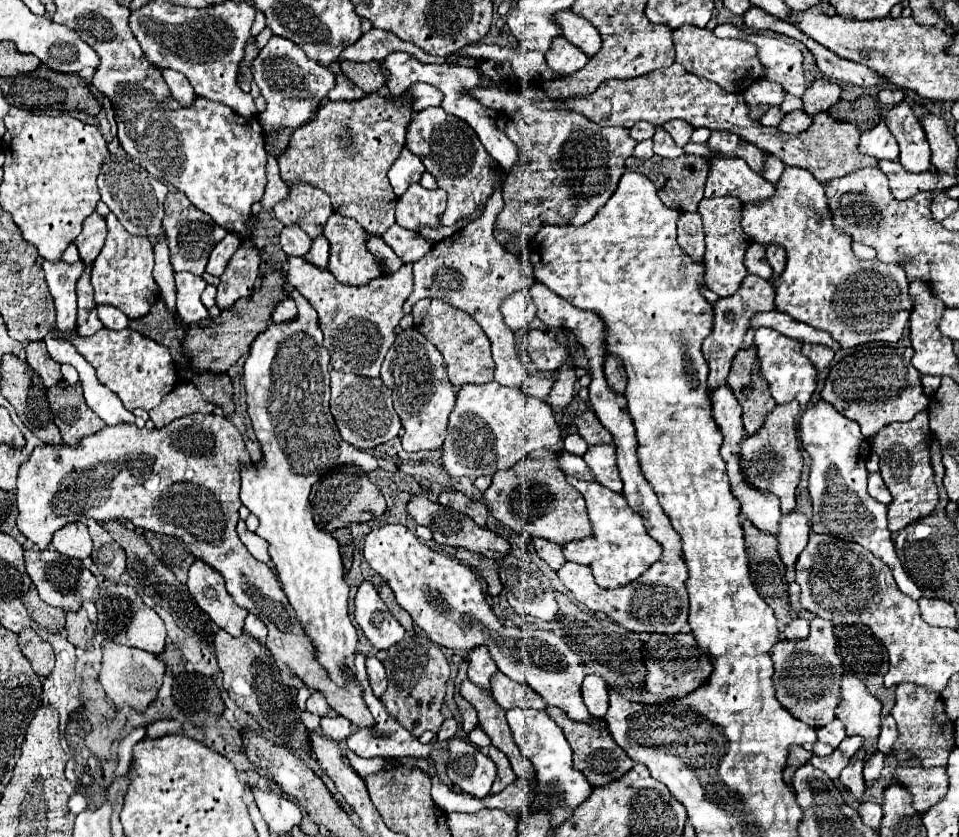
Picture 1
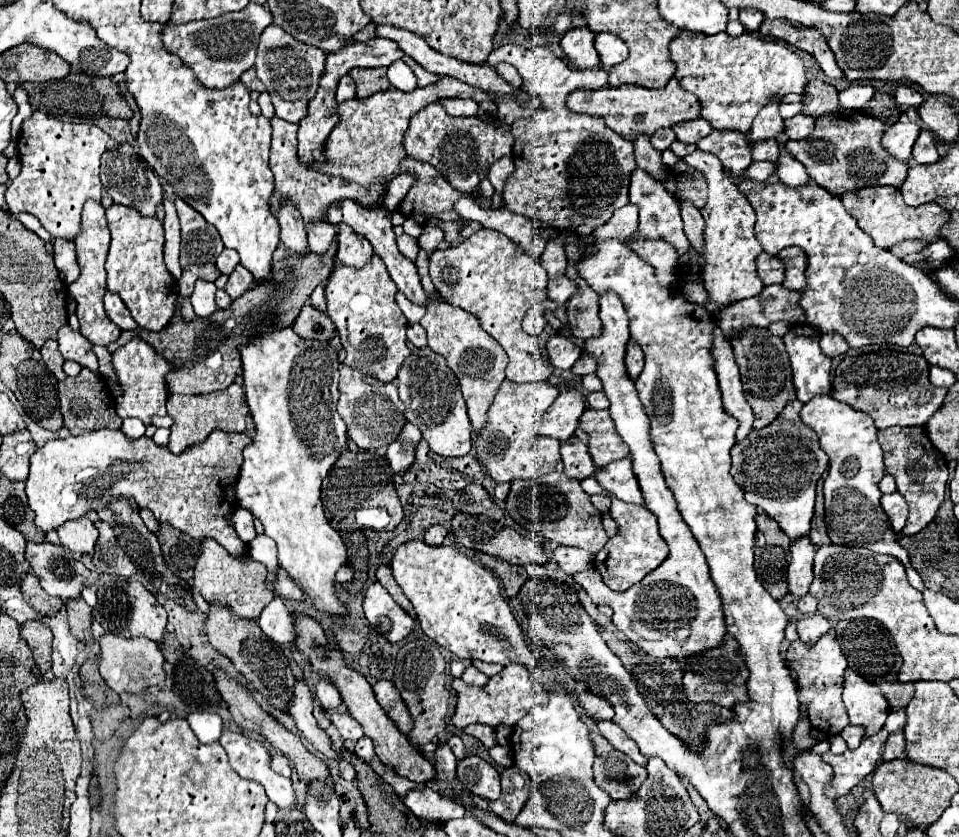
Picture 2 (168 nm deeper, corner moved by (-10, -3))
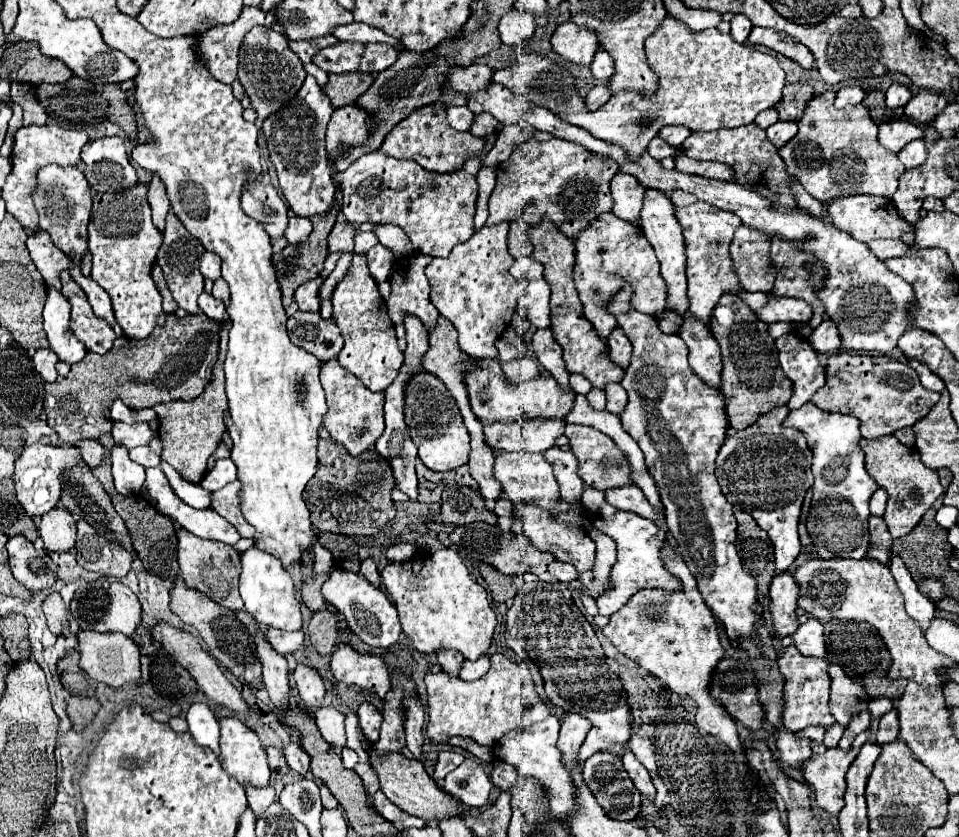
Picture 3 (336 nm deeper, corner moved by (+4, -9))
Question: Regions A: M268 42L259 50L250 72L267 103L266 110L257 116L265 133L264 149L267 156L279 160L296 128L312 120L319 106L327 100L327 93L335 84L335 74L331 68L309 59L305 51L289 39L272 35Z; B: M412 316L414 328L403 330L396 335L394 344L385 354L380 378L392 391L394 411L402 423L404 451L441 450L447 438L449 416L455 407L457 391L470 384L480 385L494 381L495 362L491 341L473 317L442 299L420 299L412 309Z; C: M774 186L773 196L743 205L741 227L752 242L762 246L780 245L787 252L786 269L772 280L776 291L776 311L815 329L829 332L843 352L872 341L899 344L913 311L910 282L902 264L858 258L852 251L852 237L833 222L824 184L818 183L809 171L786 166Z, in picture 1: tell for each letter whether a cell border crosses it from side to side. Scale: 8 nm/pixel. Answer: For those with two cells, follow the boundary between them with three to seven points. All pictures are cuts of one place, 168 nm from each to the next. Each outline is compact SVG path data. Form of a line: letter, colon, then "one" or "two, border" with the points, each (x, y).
A: two, border (295, 128), (282, 126), (265, 133)
B: two, border (413, 328), (416, 328), (438, 350), (443, 358), (448, 380), (457, 390)
C: one

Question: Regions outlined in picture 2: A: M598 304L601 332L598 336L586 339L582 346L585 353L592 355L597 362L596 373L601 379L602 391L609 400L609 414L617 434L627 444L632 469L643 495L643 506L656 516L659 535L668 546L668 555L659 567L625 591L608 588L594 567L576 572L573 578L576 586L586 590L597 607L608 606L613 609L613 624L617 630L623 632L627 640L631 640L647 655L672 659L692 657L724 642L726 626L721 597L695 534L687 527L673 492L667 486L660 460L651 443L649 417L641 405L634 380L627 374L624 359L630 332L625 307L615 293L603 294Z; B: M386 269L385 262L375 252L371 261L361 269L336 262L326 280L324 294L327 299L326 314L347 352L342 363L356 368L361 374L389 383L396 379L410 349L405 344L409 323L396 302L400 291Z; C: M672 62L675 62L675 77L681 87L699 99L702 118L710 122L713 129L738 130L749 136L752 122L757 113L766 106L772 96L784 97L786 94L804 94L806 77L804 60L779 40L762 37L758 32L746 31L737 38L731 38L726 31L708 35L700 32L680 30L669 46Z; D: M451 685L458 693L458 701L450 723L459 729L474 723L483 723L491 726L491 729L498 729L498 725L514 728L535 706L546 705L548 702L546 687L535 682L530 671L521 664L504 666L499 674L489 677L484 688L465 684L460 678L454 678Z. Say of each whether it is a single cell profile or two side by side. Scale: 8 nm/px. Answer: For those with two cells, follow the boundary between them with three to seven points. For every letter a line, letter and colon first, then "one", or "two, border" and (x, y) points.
A: one
B: one
C: one
D: one

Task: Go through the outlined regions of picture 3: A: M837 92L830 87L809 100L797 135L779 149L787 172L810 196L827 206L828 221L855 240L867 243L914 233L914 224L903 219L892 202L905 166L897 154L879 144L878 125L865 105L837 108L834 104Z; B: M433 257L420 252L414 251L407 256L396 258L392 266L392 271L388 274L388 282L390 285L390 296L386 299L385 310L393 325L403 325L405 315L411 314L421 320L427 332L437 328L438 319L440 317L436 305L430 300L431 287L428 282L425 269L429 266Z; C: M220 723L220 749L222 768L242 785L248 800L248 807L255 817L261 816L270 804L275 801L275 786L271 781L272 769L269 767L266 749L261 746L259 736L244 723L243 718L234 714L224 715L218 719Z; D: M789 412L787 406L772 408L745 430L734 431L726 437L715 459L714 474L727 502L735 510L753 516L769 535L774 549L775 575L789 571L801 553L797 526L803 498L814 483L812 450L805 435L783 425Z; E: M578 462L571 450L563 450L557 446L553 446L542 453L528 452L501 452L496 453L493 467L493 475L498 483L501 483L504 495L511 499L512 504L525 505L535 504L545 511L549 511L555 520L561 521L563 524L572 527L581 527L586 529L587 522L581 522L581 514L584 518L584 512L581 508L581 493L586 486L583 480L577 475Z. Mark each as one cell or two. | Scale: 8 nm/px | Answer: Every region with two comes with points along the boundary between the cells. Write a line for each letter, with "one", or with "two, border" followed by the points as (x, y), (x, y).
A: two, border (891, 199), (880, 195), (861, 193), (836, 197), (827, 206)
B: one
C: two, border (270, 779), (264, 786), (253, 786), (248, 782), (242, 785)
D: one
E: two, border (542, 453), (543, 458), (552, 467), (560, 495), (569, 503), (580, 506)

